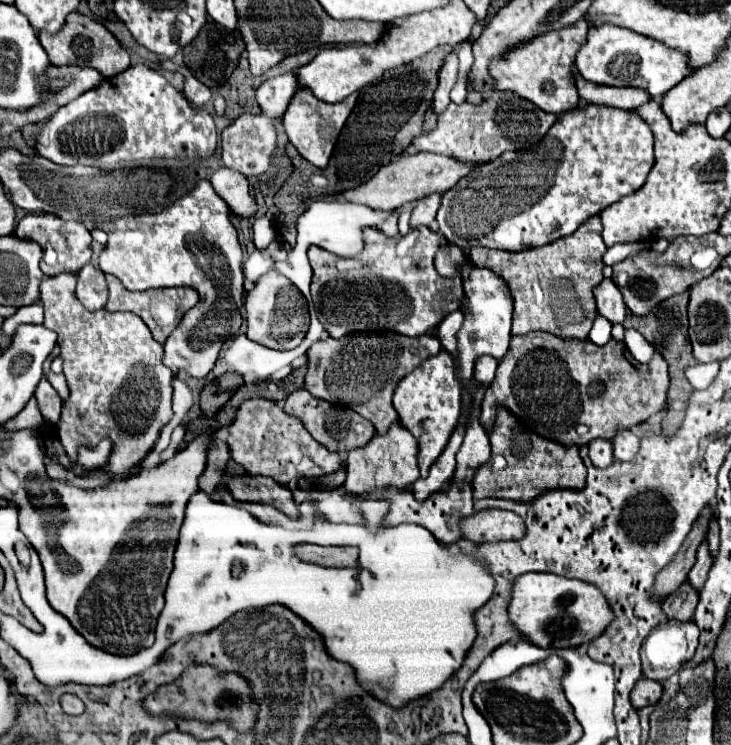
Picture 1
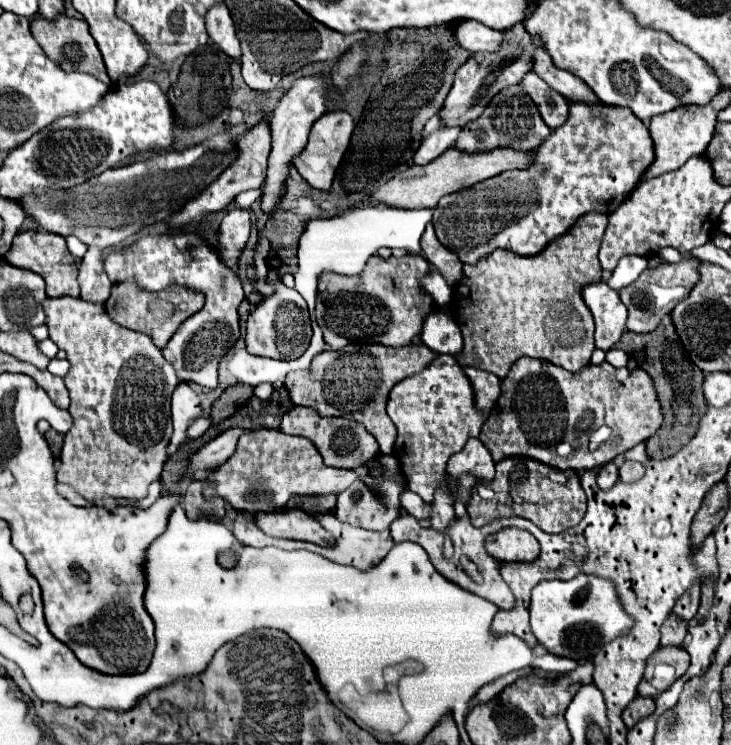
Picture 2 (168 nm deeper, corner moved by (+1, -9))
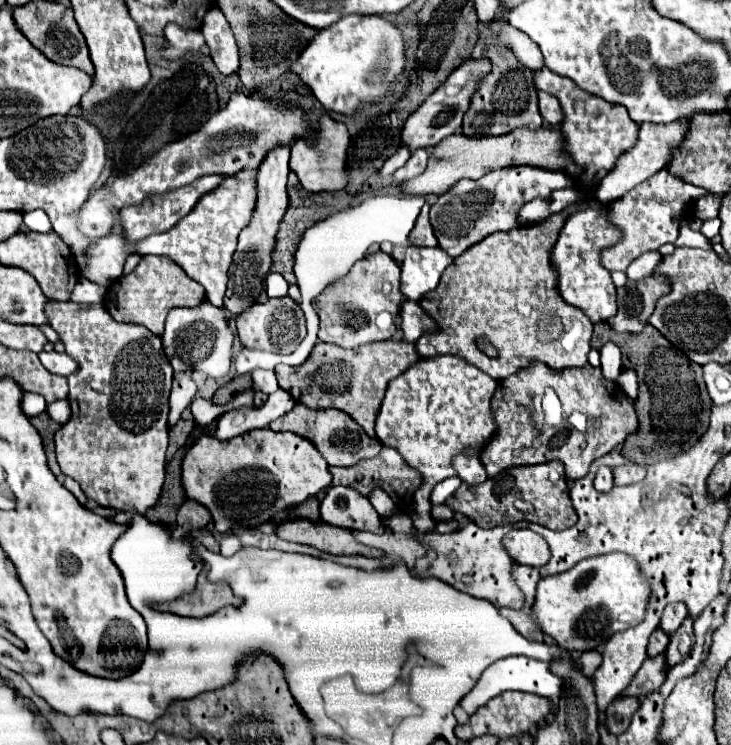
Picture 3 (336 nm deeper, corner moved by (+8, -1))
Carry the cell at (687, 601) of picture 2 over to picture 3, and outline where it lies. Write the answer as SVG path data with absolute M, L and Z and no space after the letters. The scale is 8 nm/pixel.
M678 602L668 604L668 606L664 608L660 628L662 628L666 634L672 634L672 632L682 624L682 620L686 618L686 614L688 614L688 612L686 612L686 604L678 604Z

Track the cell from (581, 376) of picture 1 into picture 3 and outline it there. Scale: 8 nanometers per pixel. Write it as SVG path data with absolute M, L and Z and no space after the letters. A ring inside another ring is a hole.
M528 364L526 368L522 368L522 372L500 380L498 386L500 388L496 388L492 398L496 434L482 450L482 462L490 478L510 466L530 466L560 460L566 466L566 478L576 480L588 474L592 460L612 452L630 434L638 432L634 400L628 398L618 388L618 384L610 384L602 376L600 368L594 368L590 364L582 368L564 368L564 372L560 374L554 372L554 368L546 368L546 364ZM548 386L554 388L562 404L562 420L568 420L572 412L582 412L588 420L592 420L586 434L580 434L568 422L560 422L554 426L544 424L542 398ZM596 420L600 420L600 424Z

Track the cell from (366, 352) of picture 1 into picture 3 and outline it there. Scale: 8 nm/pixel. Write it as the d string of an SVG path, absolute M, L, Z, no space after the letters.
M384 340L372 342L354 350L346 350L338 344L318 342L308 356L306 364L292 368L292 366L278 366L276 378L280 388L284 388L292 398L302 400L306 398L308 408L338 408L350 414L358 424L366 430L368 436L374 436L374 420L378 416L380 402L384 398L384 390L388 382L400 376L406 368L420 360L416 352L416 344L404 340Z

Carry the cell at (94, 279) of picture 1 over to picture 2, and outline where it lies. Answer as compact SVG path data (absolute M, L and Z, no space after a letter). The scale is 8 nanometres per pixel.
M225 130L181 152L165 152L141 162L133 162L123 168L105 170L101 176L93 176L91 180L87 180L77 188L71 188L69 192L53 192L51 196L33 196L33 200L25 200L25 204L21 206L27 212L27 216L37 218L37 222L47 232L65 236L73 234L83 244L87 244L89 250L85 252L79 266L81 298L87 302L103 304L109 298L109 290L113 286L103 268L103 250L117 246L129 236L137 234L145 226L145 218L147 224L155 224L175 214L177 208L183 208L193 196L201 194L209 184L213 184L221 176L221 172L225 172L225 168L235 160L235 156L237 156L237 142Z

